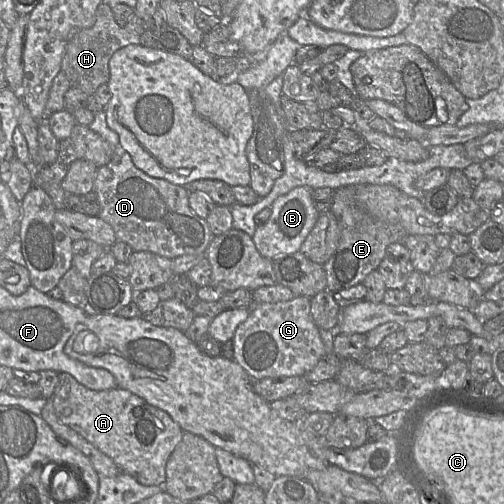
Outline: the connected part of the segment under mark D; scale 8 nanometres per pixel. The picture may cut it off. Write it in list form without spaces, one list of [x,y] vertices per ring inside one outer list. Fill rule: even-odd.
[[[121,151],[119,163],[109,162],[98,168],[93,191],[100,205],[99,217],[112,227],[117,241],[128,244],[135,252],[152,252],[169,259],[186,254],[204,254],[214,237],[206,220],[189,206],[189,192],[184,186],[148,176],[134,165],[126,151]]]

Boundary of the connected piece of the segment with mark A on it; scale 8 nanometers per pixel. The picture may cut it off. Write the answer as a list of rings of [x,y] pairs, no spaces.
[[[58,373],[58,384],[51,397],[59,420],[81,435],[119,467],[144,486],[163,486],[166,480],[167,461],[183,437],[184,431],[164,411],[148,404],[144,399],[123,388],[94,391],[77,382],[68,373]]]

